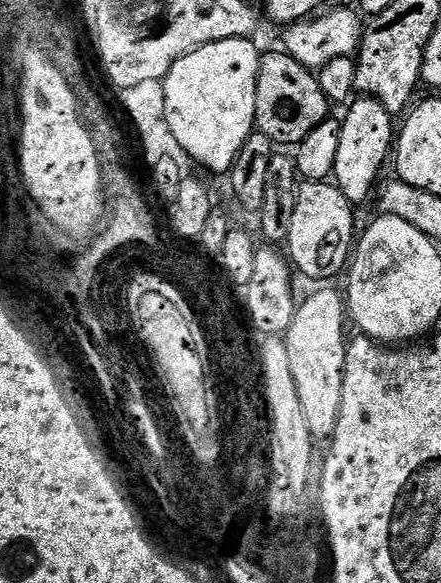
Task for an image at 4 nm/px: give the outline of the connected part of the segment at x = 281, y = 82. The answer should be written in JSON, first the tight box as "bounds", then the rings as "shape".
{"bounds":[255,50,331,146],"shape":[[[285,50],[263,52],[258,62],[257,91],[256,91],[256,117],[255,128],[268,136],[276,145],[297,146],[304,137],[312,133],[312,129],[329,118],[331,104],[326,94],[320,89],[317,76],[302,63],[292,58]]]}

